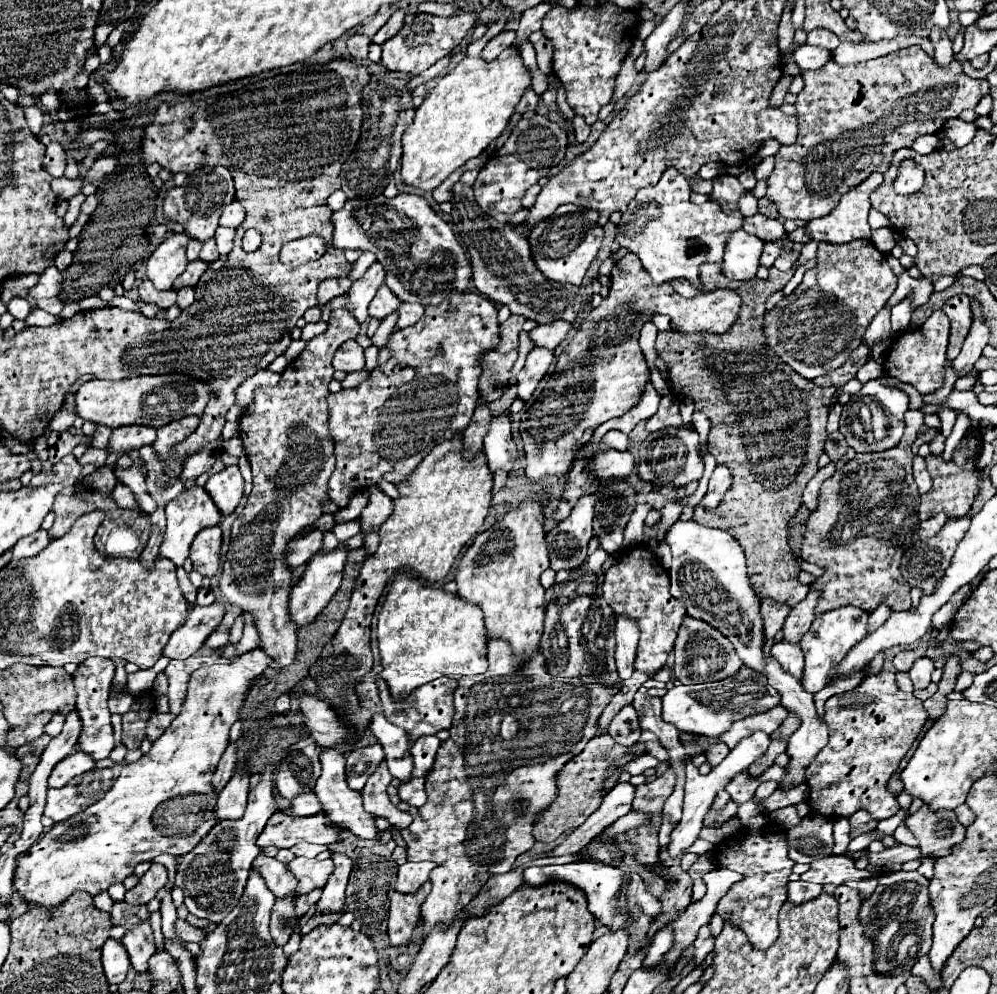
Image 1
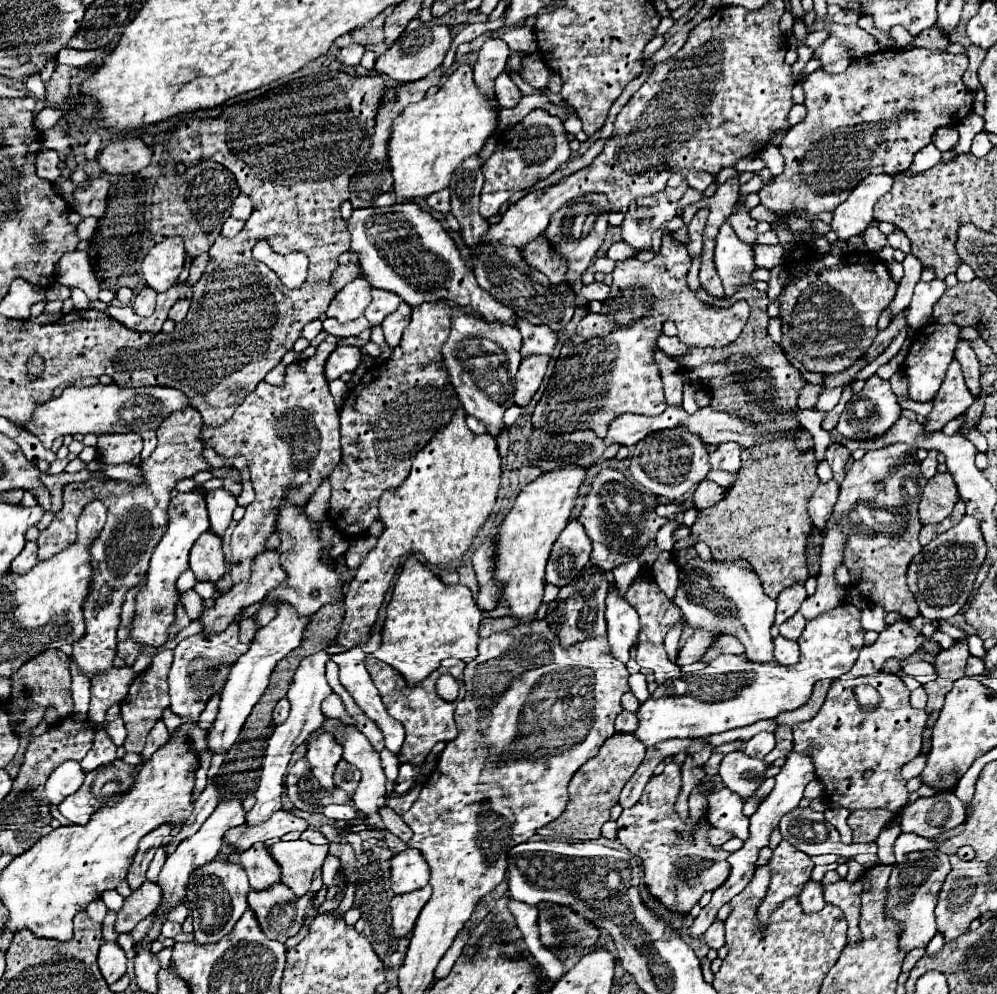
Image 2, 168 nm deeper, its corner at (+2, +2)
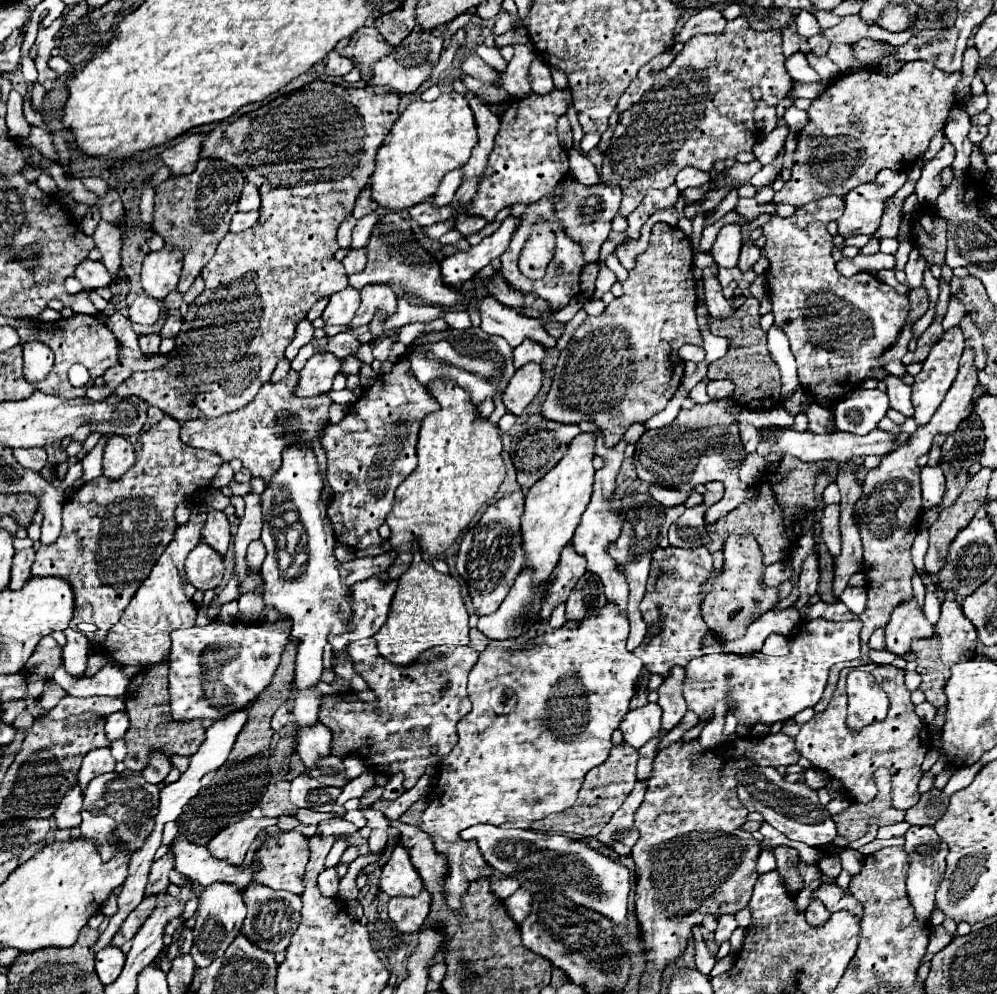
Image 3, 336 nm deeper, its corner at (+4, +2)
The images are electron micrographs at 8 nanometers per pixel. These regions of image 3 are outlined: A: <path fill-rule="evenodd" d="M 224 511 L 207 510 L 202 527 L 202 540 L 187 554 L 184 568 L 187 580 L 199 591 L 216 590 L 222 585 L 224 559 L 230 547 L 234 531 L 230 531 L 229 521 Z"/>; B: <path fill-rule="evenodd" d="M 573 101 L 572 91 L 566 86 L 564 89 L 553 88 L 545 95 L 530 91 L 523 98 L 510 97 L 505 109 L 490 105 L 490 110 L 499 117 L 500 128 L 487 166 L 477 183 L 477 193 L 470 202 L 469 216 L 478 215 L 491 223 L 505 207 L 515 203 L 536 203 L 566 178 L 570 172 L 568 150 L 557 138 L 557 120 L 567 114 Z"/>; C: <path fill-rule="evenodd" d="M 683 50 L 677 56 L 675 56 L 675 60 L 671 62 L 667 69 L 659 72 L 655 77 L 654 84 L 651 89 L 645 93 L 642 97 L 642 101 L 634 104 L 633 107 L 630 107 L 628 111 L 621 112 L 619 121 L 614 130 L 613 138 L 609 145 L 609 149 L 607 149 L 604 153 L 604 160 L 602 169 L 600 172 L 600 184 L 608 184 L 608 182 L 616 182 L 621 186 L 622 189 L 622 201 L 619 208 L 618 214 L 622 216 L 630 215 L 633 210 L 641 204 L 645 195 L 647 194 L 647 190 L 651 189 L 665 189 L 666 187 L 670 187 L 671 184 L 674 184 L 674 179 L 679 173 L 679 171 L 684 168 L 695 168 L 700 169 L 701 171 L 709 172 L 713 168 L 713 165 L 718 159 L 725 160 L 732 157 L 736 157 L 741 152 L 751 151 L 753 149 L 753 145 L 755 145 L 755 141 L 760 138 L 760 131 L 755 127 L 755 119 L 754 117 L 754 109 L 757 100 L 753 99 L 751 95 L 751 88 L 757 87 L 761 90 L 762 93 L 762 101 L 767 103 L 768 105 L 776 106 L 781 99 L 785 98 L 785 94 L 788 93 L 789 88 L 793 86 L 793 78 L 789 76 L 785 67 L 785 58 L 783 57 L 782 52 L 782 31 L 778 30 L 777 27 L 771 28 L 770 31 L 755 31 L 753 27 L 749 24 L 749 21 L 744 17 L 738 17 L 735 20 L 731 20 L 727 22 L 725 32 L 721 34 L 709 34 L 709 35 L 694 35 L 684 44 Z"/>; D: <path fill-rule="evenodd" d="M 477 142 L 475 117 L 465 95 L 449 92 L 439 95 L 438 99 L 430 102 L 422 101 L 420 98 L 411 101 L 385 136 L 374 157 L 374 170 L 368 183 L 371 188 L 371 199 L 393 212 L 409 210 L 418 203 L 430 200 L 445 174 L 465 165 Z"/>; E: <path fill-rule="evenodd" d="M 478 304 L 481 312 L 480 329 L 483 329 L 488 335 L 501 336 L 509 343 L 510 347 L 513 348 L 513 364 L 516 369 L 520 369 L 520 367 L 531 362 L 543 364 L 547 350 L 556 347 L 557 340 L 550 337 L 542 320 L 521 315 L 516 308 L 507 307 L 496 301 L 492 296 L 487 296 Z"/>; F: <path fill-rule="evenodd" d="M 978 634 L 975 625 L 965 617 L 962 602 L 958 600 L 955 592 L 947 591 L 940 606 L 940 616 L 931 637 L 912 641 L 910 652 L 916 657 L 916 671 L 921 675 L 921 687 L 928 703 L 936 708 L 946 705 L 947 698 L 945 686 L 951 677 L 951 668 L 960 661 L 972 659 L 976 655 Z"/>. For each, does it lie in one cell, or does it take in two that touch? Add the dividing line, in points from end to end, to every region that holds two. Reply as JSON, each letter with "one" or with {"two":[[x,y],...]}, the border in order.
{"A":{"two":[[202,541],[206,542],[222,556]]},"B":"one","C":"one","D":"one","E":{"two":[[513,348],[524,339],[530,339],[538,342],[546,350]]},"F":"one"}

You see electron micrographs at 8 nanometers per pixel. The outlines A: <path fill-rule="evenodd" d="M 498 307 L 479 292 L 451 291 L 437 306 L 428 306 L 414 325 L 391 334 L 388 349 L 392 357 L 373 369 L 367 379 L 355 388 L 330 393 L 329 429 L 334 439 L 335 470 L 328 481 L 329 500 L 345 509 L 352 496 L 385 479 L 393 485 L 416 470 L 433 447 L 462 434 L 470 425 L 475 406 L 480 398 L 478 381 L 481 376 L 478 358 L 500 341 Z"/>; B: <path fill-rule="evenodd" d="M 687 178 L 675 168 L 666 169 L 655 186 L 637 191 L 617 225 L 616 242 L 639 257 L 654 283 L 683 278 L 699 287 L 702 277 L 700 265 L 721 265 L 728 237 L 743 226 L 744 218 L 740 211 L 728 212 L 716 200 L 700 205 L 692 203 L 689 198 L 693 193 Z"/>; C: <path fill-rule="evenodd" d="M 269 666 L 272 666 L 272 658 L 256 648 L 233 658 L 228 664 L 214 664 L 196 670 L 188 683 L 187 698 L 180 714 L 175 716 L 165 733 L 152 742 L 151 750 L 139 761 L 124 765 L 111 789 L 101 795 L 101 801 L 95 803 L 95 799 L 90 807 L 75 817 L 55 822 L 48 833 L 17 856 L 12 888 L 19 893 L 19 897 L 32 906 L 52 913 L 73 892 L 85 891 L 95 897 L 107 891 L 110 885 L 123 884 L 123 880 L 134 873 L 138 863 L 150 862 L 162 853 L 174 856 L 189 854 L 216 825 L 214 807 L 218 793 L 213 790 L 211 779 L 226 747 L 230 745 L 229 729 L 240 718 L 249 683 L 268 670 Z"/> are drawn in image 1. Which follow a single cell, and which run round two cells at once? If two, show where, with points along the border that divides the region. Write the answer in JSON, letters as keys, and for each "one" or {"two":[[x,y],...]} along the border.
{"A":"one","B":"one","C":"one"}

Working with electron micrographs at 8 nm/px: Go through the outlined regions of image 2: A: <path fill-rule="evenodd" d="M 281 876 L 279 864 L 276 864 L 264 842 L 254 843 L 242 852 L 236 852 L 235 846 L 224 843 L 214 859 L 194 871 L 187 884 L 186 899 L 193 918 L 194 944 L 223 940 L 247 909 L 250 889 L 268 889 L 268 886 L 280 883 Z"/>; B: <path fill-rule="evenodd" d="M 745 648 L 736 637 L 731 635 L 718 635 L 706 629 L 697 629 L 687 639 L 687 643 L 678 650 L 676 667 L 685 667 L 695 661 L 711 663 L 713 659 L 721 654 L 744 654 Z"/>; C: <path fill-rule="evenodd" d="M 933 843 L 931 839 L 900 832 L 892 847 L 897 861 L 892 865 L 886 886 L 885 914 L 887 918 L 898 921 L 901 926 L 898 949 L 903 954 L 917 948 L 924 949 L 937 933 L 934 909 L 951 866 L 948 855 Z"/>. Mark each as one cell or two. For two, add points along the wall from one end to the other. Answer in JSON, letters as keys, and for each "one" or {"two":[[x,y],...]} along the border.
{"A":{"two":[[235,852],[228,858],[242,866],[250,888]]},"B":{"two":[[718,635],[705,649],[699,660]]},"C":"one"}

